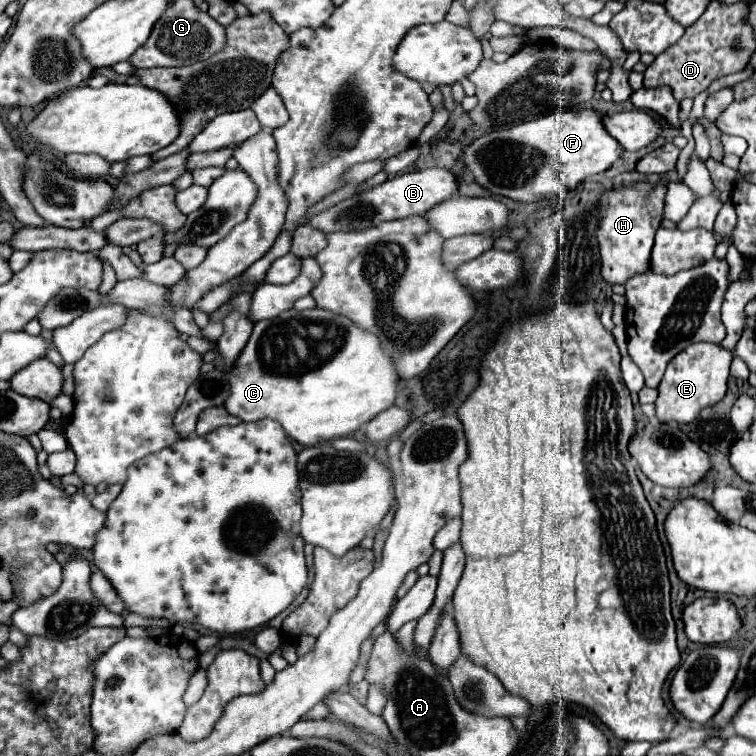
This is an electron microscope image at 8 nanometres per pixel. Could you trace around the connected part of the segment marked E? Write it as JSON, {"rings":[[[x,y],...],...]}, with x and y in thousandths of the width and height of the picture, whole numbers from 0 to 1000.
{"rings":[[[921,454],[897,467],[881,485],[881,493],[870,509],[870,528],[865,533],[873,560],[913,562],[923,554],[926,544],[947,536],[960,522],[960,504],[966,496],[968,467],[947,454]]]}

